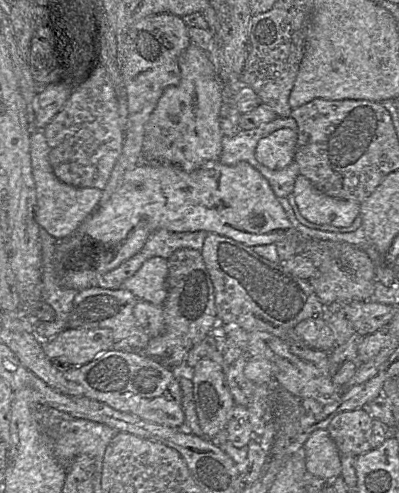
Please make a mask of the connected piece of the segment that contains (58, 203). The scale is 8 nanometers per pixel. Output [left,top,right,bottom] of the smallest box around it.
[31,130,102,239]

